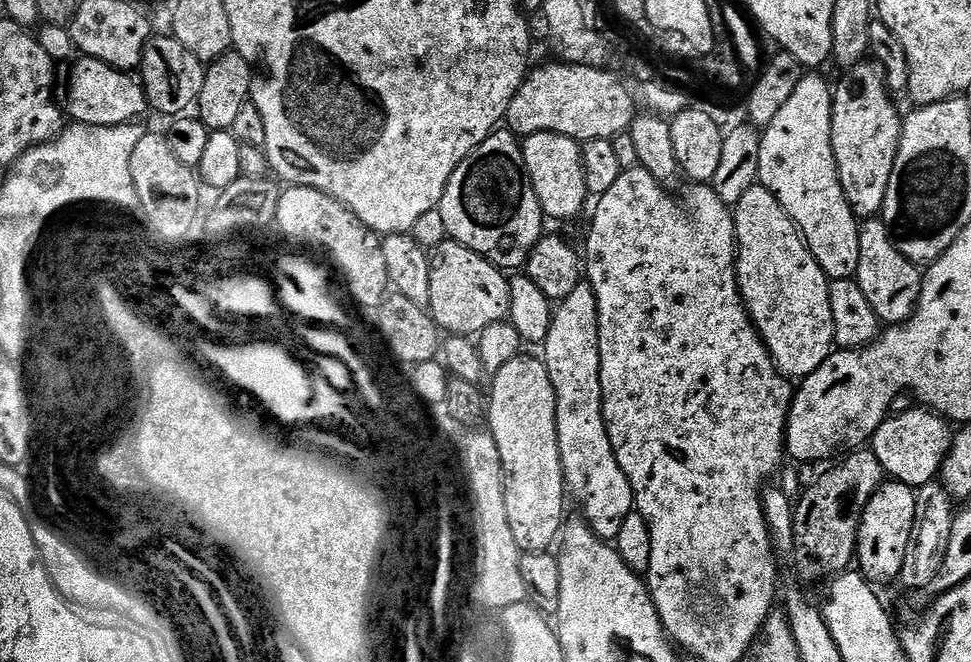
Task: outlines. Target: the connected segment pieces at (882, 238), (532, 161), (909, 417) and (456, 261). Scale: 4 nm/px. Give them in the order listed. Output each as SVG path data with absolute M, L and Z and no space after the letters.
M868 218L861 223L858 238L858 270L854 279L862 294L866 294L870 306L874 306L874 314L878 314L881 325L904 324L915 314L920 297L921 269L899 253L883 219Z
M539 132L533 136L523 137L522 147L528 181L532 183L532 189L545 217L549 221L574 219L583 210L584 203L589 203L590 200L582 170L581 145L562 134Z
M923 406L889 415L872 435L870 449L884 468L885 477L913 490L933 483L941 475L944 459L952 448L954 428L944 417Z
M451 238L431 249L430 252L430 315L436 321L436 327L448 334L475 337L490 326L509 319L510 286L509 277L499 268L495 268L490 261L482 258L474 250L462 246Z

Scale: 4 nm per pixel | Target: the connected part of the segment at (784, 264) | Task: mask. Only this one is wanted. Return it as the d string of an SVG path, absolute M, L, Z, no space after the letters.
M757 182L742 195L734 206L736 222L736 284L748 316L756 327L756 333L764 339L768 353L776 364L776 369L789 378L803 378L814 374L822 362L831 356L834 338L834 310L830 310L830 281L828 275L818 266L814 254L810 254L808 244L796 228L796 223L788 217L786 210Z

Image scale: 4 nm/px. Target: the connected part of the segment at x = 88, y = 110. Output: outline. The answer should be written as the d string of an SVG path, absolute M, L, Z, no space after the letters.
M81 55L72 66L73 68L68 72L68 93L65 96L63 93L62 104L67 115L71 119L73 116L72 120L77 125L122 126L123 124L135 124L144 118L140 116L149 115L150 109L144 86L135 75L110 66L98 58L90 58L85 55Z

